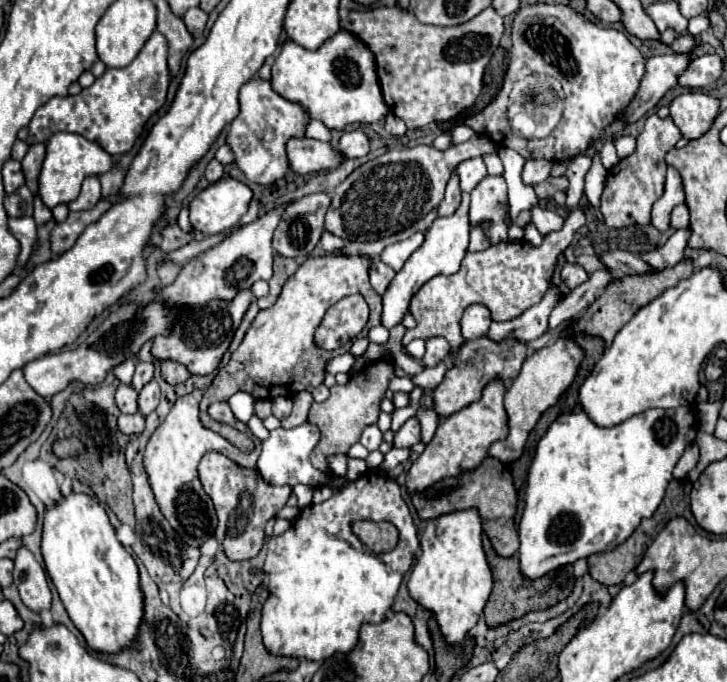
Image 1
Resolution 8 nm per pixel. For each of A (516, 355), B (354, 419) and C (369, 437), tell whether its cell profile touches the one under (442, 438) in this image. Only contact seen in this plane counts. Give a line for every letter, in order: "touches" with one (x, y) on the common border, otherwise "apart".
A: touches (479, 398)
B: apart
C: apart

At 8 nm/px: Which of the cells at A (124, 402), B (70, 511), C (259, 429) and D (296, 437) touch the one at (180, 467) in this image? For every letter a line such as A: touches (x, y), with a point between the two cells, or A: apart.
A: apart
B: apart
C: touches (257, 437)
D: touches (259, 454)

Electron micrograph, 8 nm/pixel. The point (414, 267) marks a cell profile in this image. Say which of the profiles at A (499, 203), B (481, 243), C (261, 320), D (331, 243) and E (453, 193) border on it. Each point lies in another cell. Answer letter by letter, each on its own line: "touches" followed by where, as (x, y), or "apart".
A: touches (469, 216)
B: touches (469, 238)
C: touches (382, 309)
D: apart
E: touches (449, 214)

